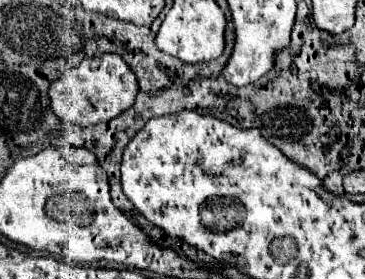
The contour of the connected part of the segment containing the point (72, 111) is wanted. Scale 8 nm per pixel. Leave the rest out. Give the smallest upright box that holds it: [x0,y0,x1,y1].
[48,53,138,127]

